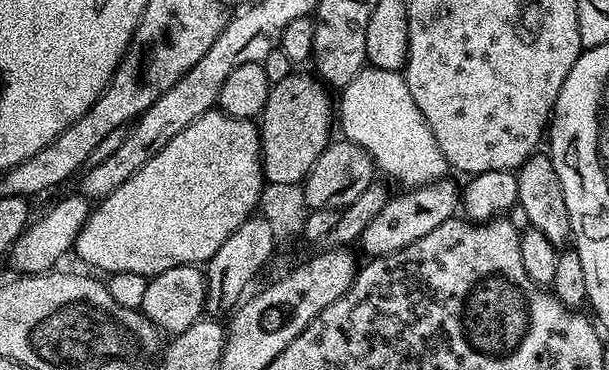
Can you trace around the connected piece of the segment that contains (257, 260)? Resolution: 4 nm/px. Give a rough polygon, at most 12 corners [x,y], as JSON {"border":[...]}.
{"border":[[255,214],[207,261],[207,311],[231,311],[276,245]]}

